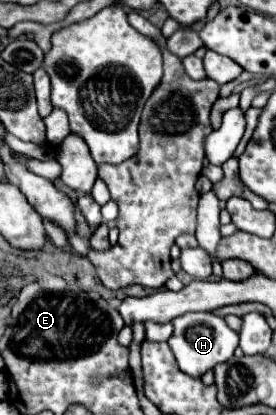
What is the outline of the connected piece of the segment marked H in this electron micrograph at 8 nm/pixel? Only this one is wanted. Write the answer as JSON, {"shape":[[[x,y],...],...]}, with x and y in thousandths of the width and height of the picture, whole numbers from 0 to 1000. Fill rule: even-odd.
{"shape":[[[736,749],[736,754],[670,754],[634,764],[627,773],[627,807],[612,812],[612,836],[634,851],[634,865],[649,875],[649,889],[678,904],[699,908],[728,908],[750,889],[772,889],[786,875],[830,865],[866,827],[866,812],[844,793],[822,788],[822,778],[808,773],[808,764],[772,759],[764,749]]]}

